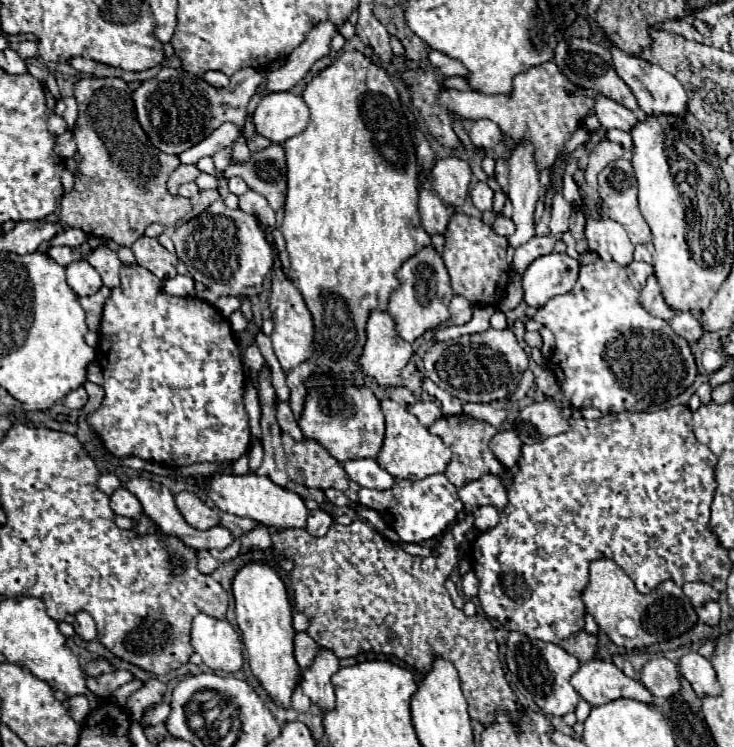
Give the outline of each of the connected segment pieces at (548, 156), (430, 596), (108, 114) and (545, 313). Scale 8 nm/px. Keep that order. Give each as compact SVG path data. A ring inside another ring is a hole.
M547 61L539 67L533 67L525 73L519 73L513 79L513 93L509 97L505 95L481 95L477 91L457 91L457 89L447 89L441 87L439 89L439 103L443 109L447 109L449 113L457 115L459 119L471 119L471 121L479 121L479 119L491 119L493 123L499 125L507 145L511 149L515 149L521 141L531 143L535 147L535 163L537 169L543 171L547 167L553 165L553 159L557 159L557 155L565 149L565 143L571 139L571 135L581 127L583 119L593 115L593 105L595 105L595 97L597 93L585 87L579 87L575 83L571 83L563 71L559 71L559 67L555 67L553 61Z
M465 513L463 519L455 521L443 533L443 541L437 547L437 557L413 557L401 549L399 543L385 539L365 521L355 519L351 525L333 523L323 537L313 537L307 529L285 529L271 533L273 549L281 553L285 559L293 561L291 583L295 589L295 609L305 613L309 619L307 635L315 639L315 643L323 649L333 651L339 659L355 657L357 653L383 653L405 661L415 667L419 673L427 673L431 669L431 659L435 655L443 655L449 663L455 665L461 677L461 689L469 703L469 717L479 721L483 727L495 723L497 713L503 711L517 725L519 717L525 713L517 695L511 691L499 661L499 649L493 635L491 621L477 613L475 617L467 617L461 609L457 609L445 589L445 579L457 567L457 547L463 541L465 533L473 529L473 515Z
M85 77L73 85L73 91L79 105L73 135L81 161L77 163L73 189L63 193L61 199L61 223L95 237L109 237L127 247L151 223L173 229L191 213L189 199L167 191L167 179L181 161L177 155L167 155L151 145L137 121L131 87L123 79Z
M597 259L591 265L581 265L579 279L569 293L551 297L535 313L533 319L543 323L555 335L555 351L552 351L549 367L573 407L595 407L603 413L645 411L681 395L695 381L697 367L689 343L683 337L677 337L665 319L649 315L639 305L637 297L639 291L631 285L625 267ZM611 343L615 343L615 351L609 351Z

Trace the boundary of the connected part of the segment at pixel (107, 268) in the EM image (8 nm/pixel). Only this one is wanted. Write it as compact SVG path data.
M97 247L95 251L91 251L91 255L87 255L87 261L97 269L97 273L103 279L103 285L113 289L119 285L119 267L121 261L117 257L115 251L111 251L109 247Z

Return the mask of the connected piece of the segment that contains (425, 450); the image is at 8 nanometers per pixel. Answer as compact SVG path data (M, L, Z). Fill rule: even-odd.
M383 399L381 409L385 413L387 431L385 431L381 453L377 457L379 465L383 465L383 469L387 469L397 479L407 479L407 477L425 479L429 475L443 473L447 463L451 461L451 449L437 435L431 435L427 427L421 425L419 419L415 419L415 415L411 415L407 409L397 405L395 401Z

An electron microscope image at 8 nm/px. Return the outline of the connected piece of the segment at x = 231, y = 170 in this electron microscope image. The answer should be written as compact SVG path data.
M271 143L263 151L251 153L245 163L229 163L225 169L227 177L241 177L249 189L263 195L273 211L281 209L287 191L287 167L283 145Z

